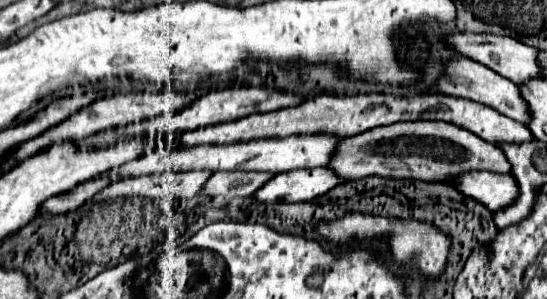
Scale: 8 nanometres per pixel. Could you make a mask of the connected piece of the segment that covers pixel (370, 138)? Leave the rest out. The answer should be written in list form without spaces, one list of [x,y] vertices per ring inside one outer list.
[[[399,121],[393,125],[375,127],[353,137],[339,139],[335,155],[327,169],[335,169],[337,177],[351,181],[367,175],[393,179],[423,179],[423,181],[453,181],[459,173],[491,171],[511,173],[511,163],[497,145],[491,145],[475,133],[447,121]]]

